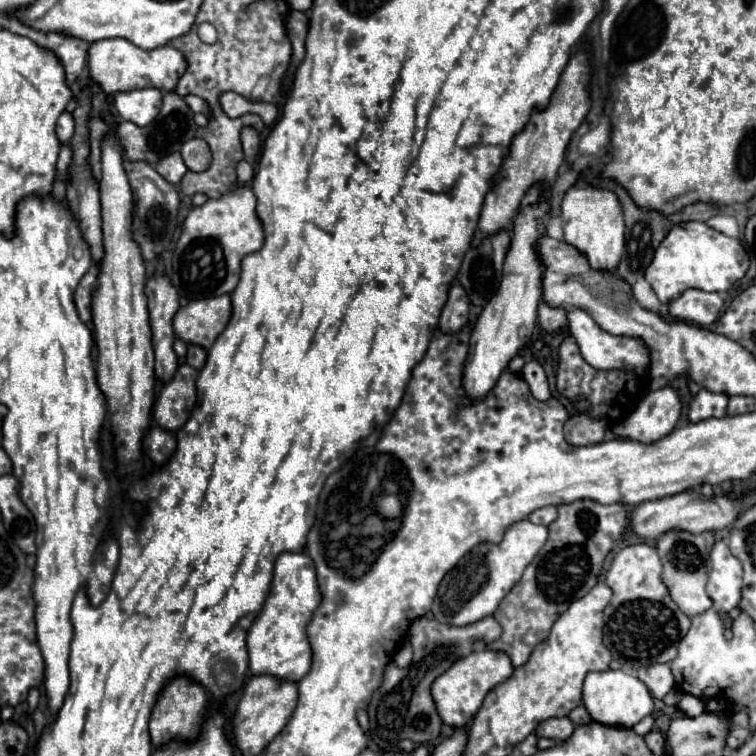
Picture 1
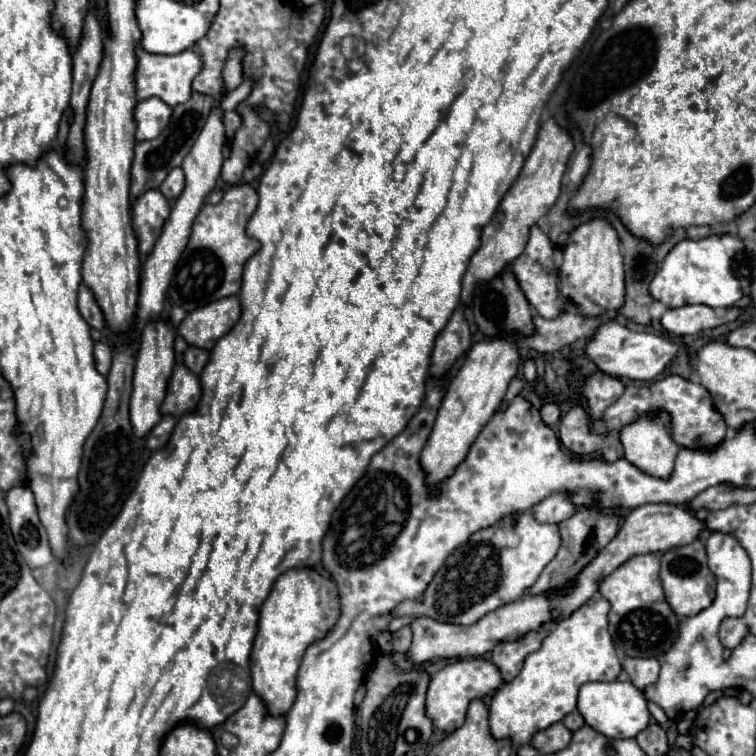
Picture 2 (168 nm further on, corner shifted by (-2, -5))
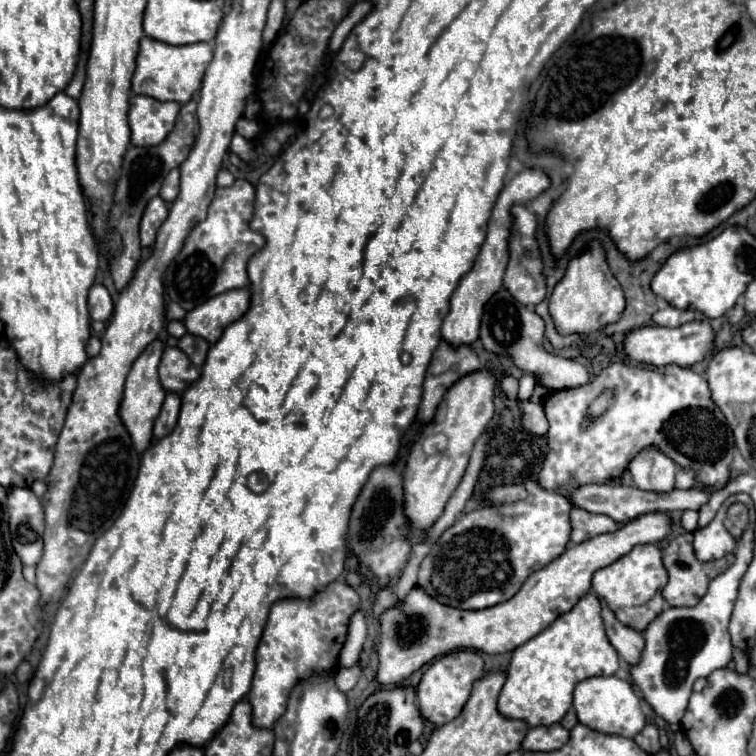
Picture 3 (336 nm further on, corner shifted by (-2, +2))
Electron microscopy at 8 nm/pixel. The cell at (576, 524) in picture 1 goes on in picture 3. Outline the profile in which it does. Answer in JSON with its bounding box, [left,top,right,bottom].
[571,507,619,543]

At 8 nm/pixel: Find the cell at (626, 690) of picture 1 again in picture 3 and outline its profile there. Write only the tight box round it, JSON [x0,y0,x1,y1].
[573,677,645,737]

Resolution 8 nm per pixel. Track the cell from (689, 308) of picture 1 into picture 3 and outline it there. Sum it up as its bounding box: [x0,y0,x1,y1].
[653,307,695,327]

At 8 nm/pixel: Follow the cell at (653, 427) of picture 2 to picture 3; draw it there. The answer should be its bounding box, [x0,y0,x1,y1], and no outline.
[629,449,677,493]

